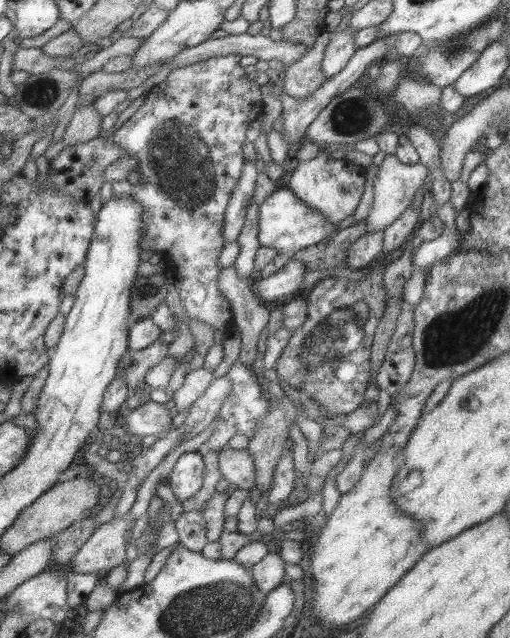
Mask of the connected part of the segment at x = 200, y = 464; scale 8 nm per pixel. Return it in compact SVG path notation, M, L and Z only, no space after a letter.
M198 451L178 456L168 475L168 485L175 499L181 504L201 489L204 478L204 462Z

